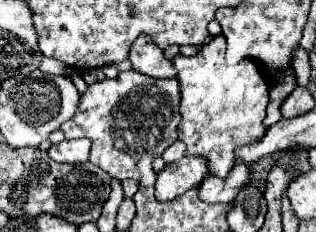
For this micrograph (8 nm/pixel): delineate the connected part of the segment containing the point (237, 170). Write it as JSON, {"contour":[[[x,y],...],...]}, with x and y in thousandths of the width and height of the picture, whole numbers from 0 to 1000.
{"contour":[[[744,703],[712,772],[687,772],[680,754],[655,754],[630,797],[630,849],[655,875],[731,875],[763,806],[794,780],[794,728],[775,703]]]}

